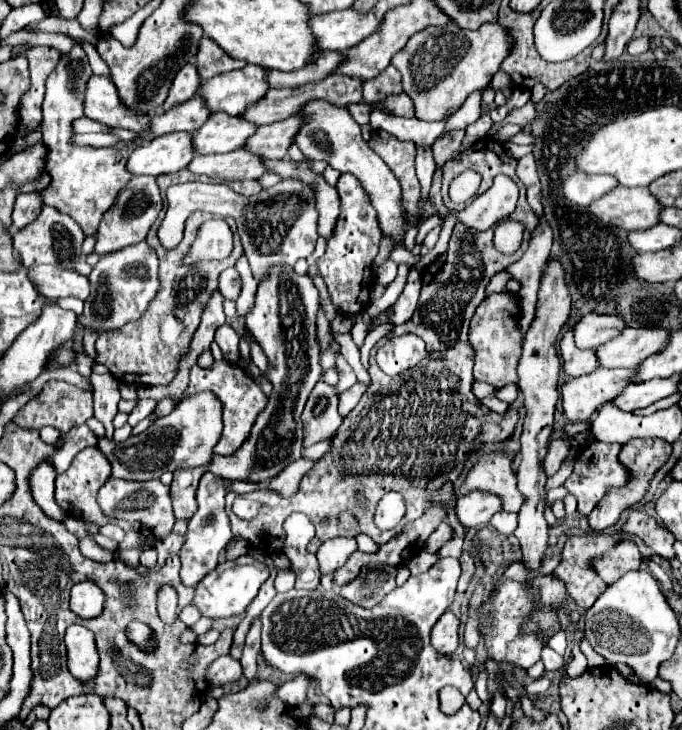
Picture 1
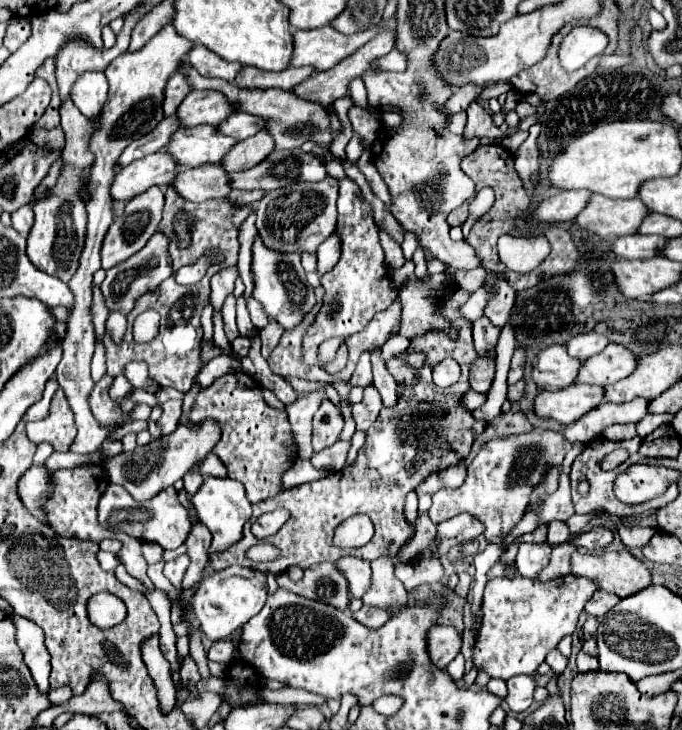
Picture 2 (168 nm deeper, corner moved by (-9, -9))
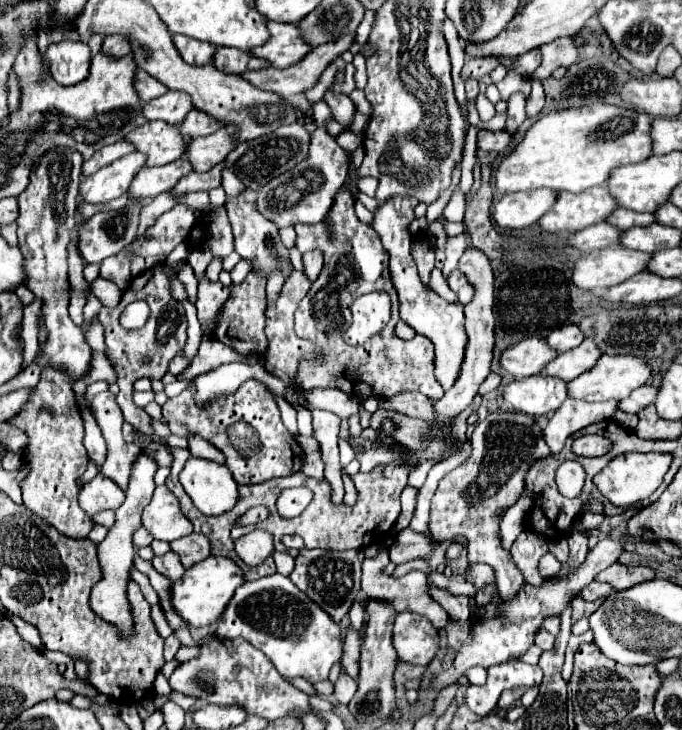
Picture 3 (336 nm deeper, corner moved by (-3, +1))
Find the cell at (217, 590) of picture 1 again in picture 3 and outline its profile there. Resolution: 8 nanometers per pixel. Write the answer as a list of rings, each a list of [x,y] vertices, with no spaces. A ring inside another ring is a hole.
[[[207,557],[205,561],[193,565],[185,575],[171,583],[171,603],[177,615],[191,627],[209,627],[217,623],[235,589],[243,585],[241,569],[227,557]]]

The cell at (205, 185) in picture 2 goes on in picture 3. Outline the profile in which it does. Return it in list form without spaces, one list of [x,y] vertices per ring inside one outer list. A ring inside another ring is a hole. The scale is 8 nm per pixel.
[[[185,159],[171,161],[161,167],[143,167],[133,177],[127,195],[129,197],[157,197],[159,193],[169,191],[181,177],[191,173],[191,165]]]

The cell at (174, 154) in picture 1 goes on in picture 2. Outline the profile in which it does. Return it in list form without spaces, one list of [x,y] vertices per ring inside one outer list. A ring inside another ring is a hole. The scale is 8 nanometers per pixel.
[[[157,151],[145,159],[133,161],[119,175],[115,175],[111,197],[117,201],[129,201],[153,185],[167,187],[177,177],[177,171],[181,171],[181,167],[177,167],[177,163],[173,163],[165,151]]]

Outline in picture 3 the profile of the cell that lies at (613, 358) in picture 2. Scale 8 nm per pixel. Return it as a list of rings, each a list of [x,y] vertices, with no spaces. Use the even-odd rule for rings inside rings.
[[[585,339],[579,347],[569,349],[565,353],[559,353],[555,361],[549,361],[547,367],[543,367],[541,375],[547,377],[559,377],[561,381],[571,381],[591,369],[599,359],[599,349],[593,343],[593,339]]]

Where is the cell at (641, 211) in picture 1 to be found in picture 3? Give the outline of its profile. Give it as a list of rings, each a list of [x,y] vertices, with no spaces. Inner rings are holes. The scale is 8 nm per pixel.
[[[591,187],[583,193],[557,193],[557,201],[551,211],[547,211],[537,223],[543,231],[563,233],[563,231],[579,231],[599,221],[615,209],[615,199],[609,195],[605,187]]]

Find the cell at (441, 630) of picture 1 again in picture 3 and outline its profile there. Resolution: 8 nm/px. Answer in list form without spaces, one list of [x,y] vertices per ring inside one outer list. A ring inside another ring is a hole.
[[[405,611],[395,619],[393,647],[401,663],[427,665],[439,649],[439,633],[427,617]]]

